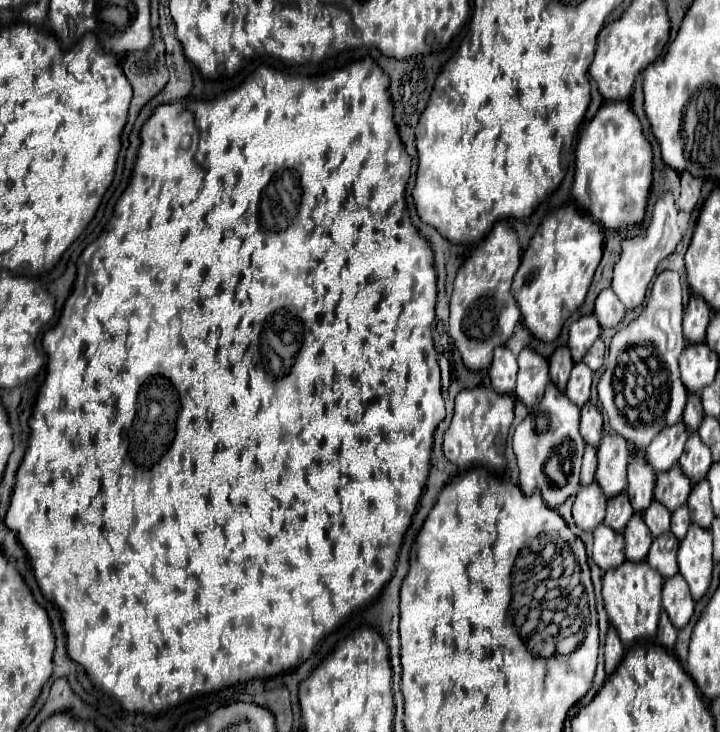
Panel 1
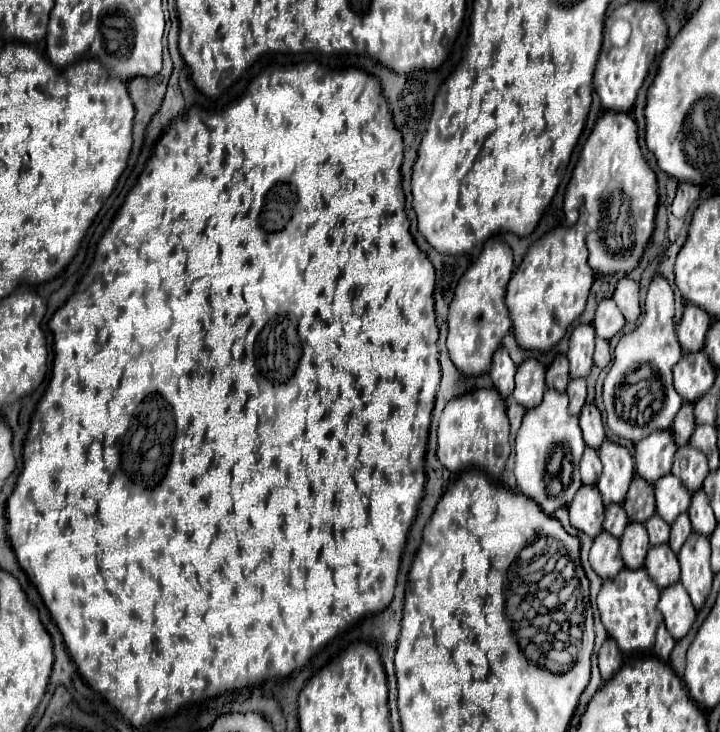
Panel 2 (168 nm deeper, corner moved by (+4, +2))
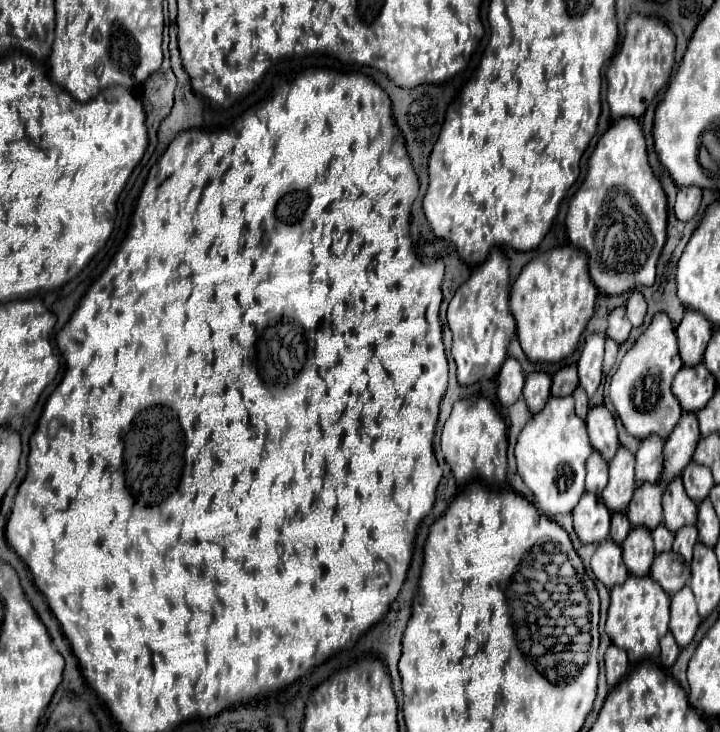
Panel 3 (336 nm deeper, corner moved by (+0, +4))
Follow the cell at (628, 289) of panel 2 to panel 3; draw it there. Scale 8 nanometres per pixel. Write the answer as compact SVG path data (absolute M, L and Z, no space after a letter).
M634 291L626 303L626 315L630 319L630 323L634 327L640 327L644 323L644 317L646 317L646 301L642 297L642 293Z

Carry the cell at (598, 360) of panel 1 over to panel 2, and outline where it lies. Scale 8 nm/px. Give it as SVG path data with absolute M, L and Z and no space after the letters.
M596 337L596 349L594 349L594 365L604 369L610 363L610 351L608 351L608 341L602 337Z

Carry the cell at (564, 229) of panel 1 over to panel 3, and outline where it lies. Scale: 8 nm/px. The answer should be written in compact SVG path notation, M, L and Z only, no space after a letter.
M570 245L556 247L556 249L546 251L544 255L534 257L530 263L526 263L516 283L512 285L512 293L510 293L510 311L516 319L516 335L526 357L532 363L556 363L572 355L594 313L596 295L598 291L588 273L588 257L584 251L576 247L570 247Z

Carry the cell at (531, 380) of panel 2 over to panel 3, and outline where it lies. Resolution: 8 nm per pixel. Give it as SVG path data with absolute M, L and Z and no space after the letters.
M532 373L526 377L522 395L532 413L542 411L542 407L546 405L548 397L550 397L550 383L552 383L552 379L546 373Z

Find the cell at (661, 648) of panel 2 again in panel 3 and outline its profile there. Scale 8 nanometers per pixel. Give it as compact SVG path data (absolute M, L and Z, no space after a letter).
M666 633L664 639L662 639L662 643L660 643L660 647L662 647L662 655L660 655L662 667L664 667L664 669L670 669L670 667L674 665L674 661L676 661L678 653L680 653L680 647L676 645L674 635L672 635L672 633Z

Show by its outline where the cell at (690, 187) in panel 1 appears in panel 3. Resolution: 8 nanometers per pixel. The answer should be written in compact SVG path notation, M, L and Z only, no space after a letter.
M682 187L678 191L676 205L674 205L676 217L680 221L690 221L698 213L700 201L702 201L702 189L700 187Z

